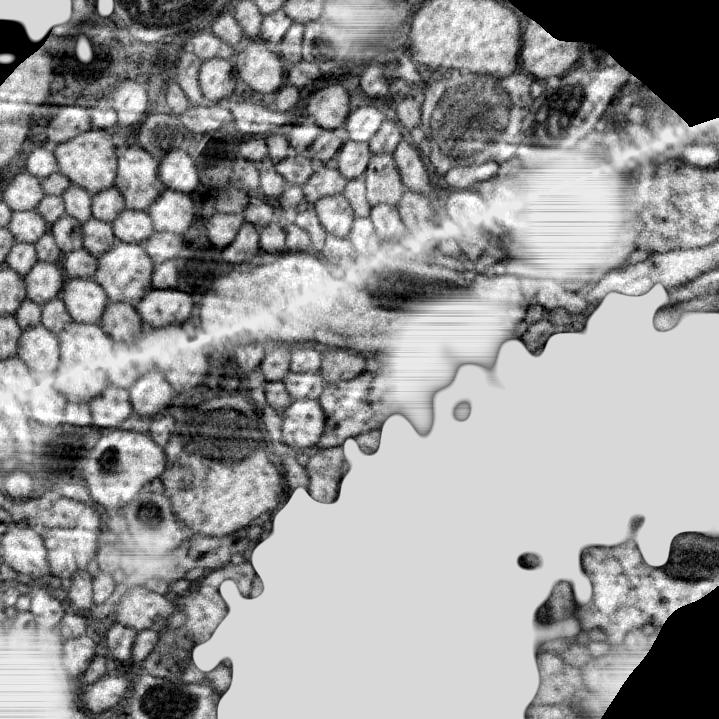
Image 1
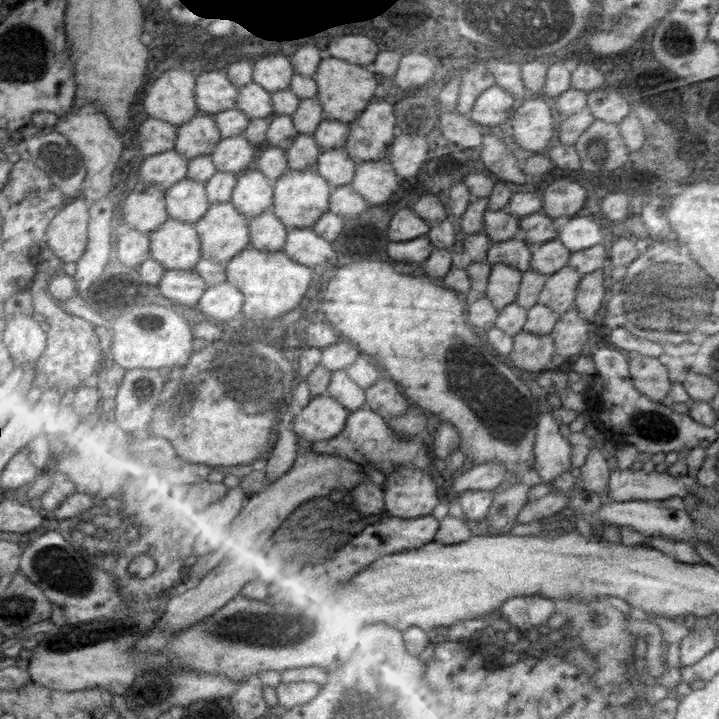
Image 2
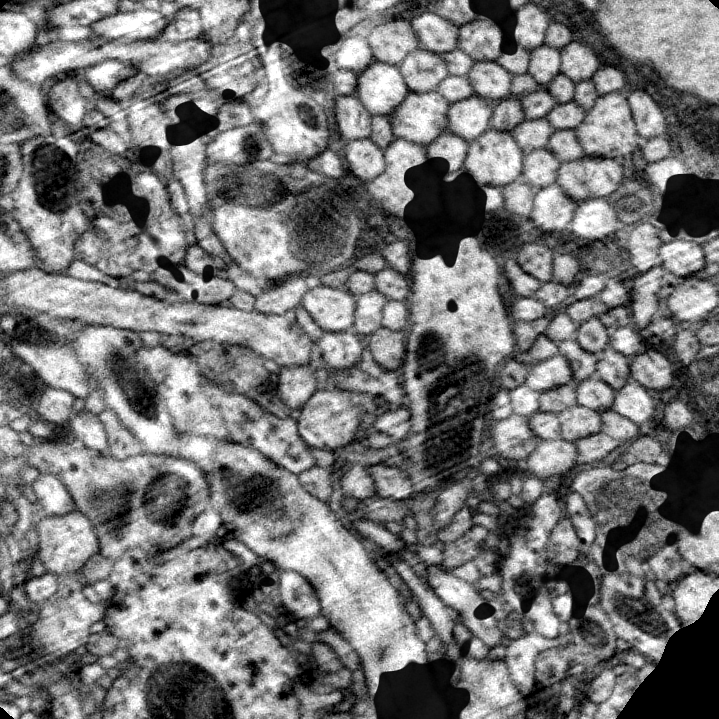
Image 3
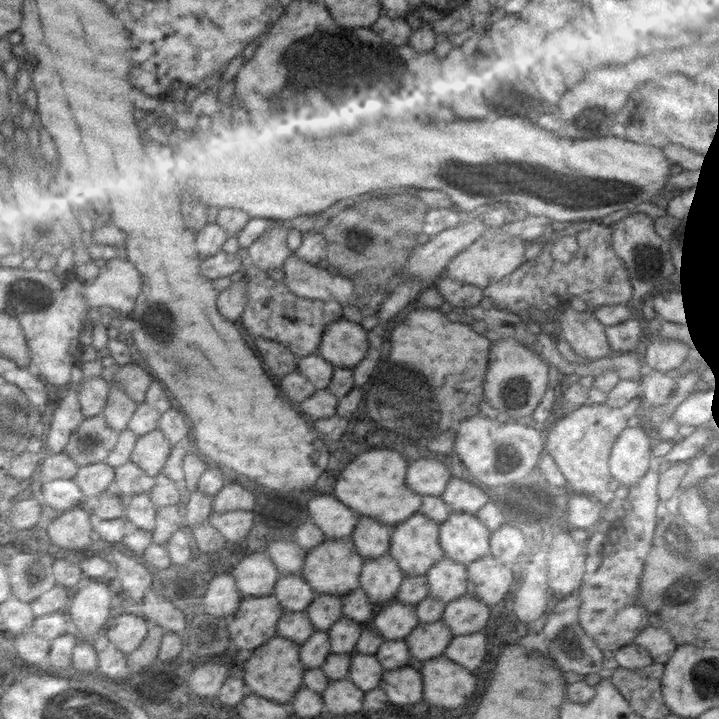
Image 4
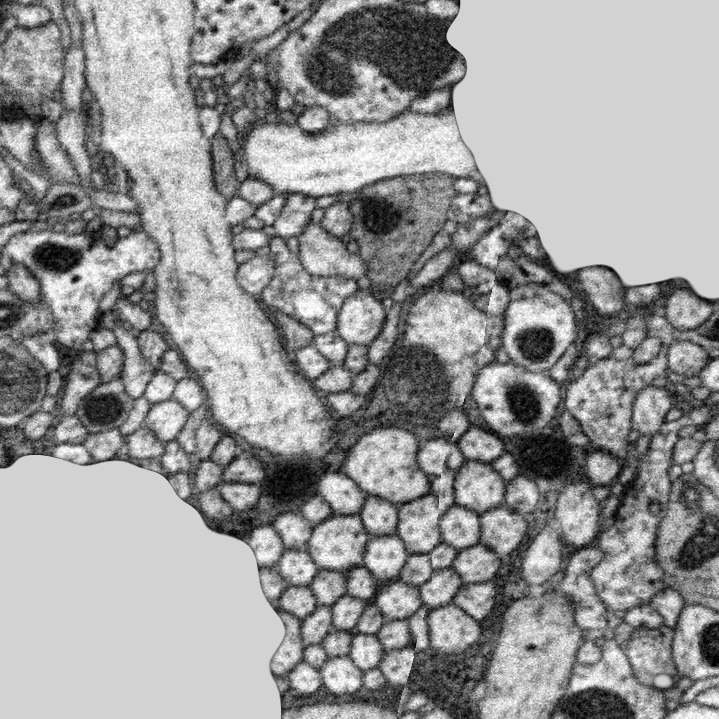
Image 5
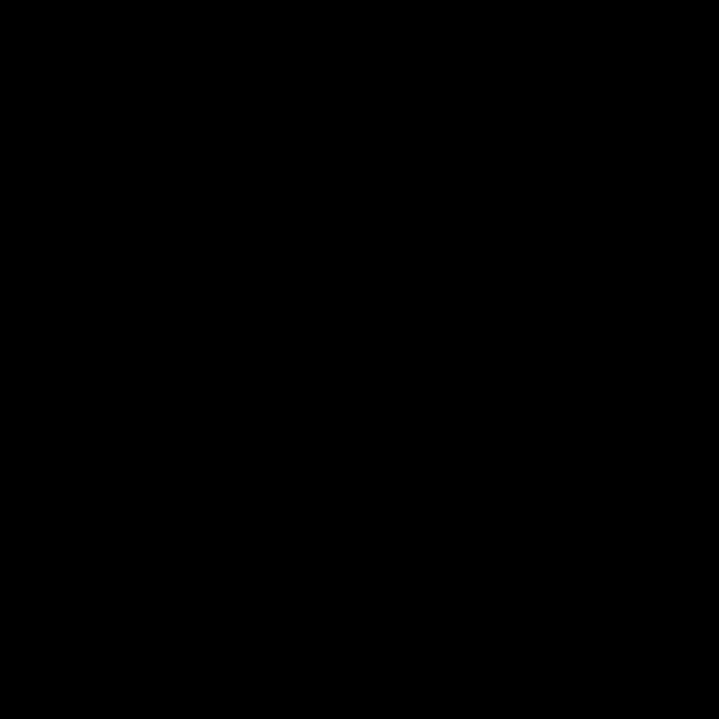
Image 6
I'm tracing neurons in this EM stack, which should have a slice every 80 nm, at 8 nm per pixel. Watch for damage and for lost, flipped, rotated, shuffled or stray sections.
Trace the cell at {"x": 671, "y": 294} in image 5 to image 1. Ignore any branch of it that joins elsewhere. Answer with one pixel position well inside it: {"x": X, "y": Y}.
{"x": 78, "y": 652}

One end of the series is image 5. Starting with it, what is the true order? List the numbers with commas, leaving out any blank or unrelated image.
5, 4, 1, 2, 3

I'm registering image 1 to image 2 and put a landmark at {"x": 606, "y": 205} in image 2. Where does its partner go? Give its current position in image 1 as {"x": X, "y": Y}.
{"x": 362, "y": 83}

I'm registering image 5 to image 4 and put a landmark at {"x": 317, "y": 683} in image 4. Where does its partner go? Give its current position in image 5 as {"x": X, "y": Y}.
{"x": 318, "y": 663}

